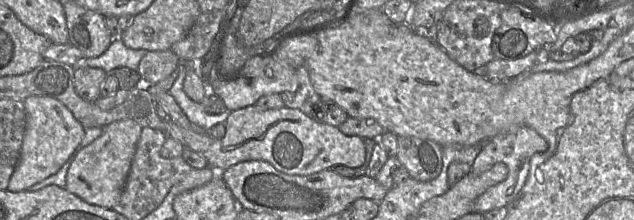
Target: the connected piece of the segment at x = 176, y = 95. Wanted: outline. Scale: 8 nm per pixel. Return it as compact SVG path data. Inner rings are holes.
M179 58L179 74L170 88L169 93L192 123L205 130L209 130L216 124L225 123L232 111L225 110L220 114L209 114L205 111L201 103L193 101L184 92L183 84L186 76L186 64L196 63L197 61L181 61Z

